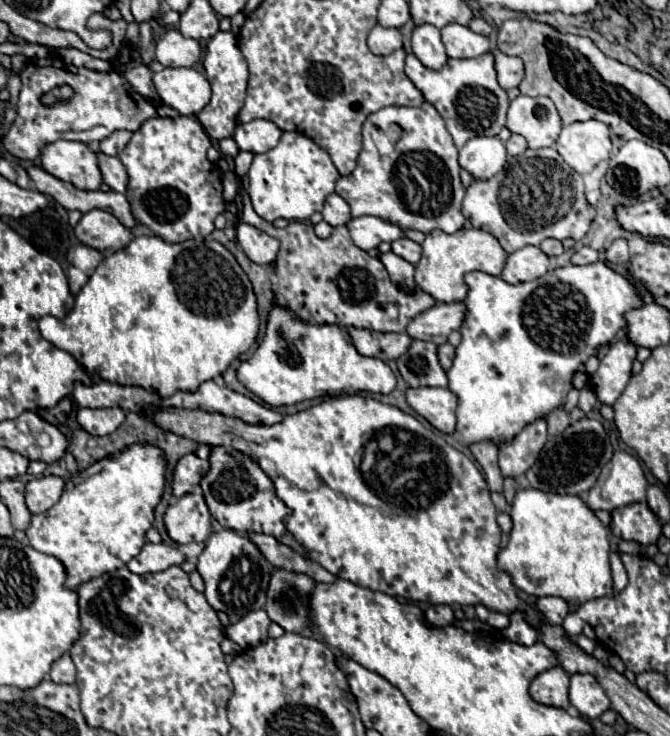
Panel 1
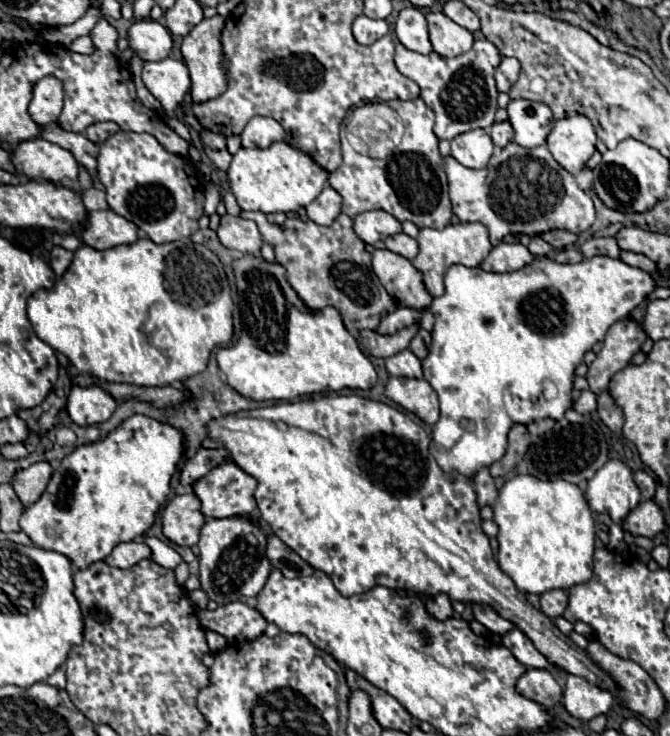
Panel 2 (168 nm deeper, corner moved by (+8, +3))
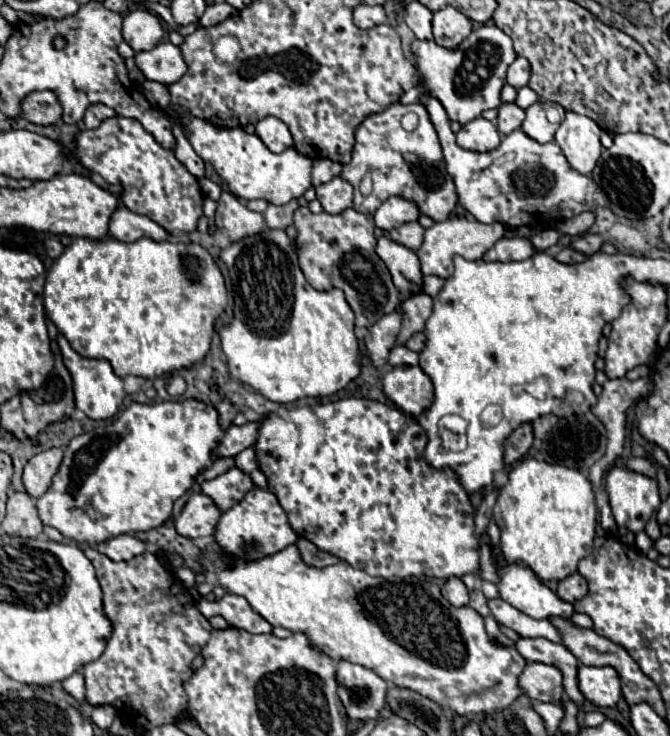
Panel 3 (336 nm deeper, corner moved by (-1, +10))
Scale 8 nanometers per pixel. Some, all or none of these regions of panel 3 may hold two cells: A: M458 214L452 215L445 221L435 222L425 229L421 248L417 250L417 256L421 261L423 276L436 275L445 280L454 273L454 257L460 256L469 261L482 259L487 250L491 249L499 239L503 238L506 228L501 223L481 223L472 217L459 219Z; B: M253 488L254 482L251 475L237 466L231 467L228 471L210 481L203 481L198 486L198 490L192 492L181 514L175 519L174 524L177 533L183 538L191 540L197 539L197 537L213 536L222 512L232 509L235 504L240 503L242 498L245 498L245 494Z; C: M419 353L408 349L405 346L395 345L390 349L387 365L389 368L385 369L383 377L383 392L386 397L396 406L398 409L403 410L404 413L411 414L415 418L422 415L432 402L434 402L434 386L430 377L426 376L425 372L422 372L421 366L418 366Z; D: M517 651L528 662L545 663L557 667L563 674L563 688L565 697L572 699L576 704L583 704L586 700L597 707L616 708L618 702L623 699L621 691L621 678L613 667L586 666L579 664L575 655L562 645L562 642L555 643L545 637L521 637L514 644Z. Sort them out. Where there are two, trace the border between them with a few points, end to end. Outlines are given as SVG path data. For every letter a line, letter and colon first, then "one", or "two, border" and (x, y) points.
A: one
B: two, border (198, 490), (204, 492), (222, 511)
C: two, border (417, 366), (403, 366), (389, 367)
D: two, border (579, 664), (576, 675), (577, 686), (586, 699)

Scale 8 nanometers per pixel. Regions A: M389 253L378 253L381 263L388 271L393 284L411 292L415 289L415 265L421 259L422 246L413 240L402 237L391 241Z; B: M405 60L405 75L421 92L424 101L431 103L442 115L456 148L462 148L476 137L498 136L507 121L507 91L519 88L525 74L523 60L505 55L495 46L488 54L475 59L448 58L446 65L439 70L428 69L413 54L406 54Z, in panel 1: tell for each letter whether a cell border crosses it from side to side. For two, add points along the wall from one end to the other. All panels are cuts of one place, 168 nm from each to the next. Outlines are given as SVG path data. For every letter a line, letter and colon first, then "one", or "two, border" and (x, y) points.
A: two, border (392, 252), (403, 258), (414, 265)
B: two, border (491, 52), (496, 80), (506, 91)

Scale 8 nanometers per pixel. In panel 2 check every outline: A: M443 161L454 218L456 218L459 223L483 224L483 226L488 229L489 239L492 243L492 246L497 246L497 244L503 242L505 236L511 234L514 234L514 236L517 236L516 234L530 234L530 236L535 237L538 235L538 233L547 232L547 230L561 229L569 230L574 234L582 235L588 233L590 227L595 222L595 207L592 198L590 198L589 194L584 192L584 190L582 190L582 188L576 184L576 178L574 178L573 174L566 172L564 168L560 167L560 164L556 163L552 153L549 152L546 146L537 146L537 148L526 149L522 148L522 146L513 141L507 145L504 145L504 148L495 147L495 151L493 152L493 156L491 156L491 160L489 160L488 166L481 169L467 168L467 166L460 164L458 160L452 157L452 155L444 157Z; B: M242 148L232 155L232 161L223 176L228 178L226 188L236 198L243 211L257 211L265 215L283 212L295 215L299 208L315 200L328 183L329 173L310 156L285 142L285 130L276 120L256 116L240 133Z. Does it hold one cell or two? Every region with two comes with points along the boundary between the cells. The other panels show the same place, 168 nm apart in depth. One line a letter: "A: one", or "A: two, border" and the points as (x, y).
A: one
B: two, border (284, 141), (275, 141), (263, 148), (242, 147)

